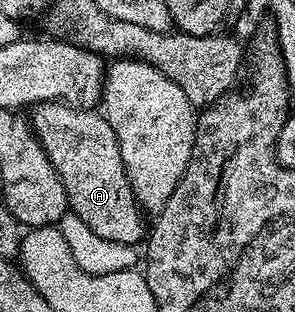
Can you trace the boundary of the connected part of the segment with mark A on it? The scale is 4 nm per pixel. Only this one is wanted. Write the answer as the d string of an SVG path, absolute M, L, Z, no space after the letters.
M43 101L30 110L31 130L49 155L53 171L65 187L70 212L85 221L94 234L112 243L138 246L145 237L144 210L131 190L117 135L102 112L76 109L61 101Z

